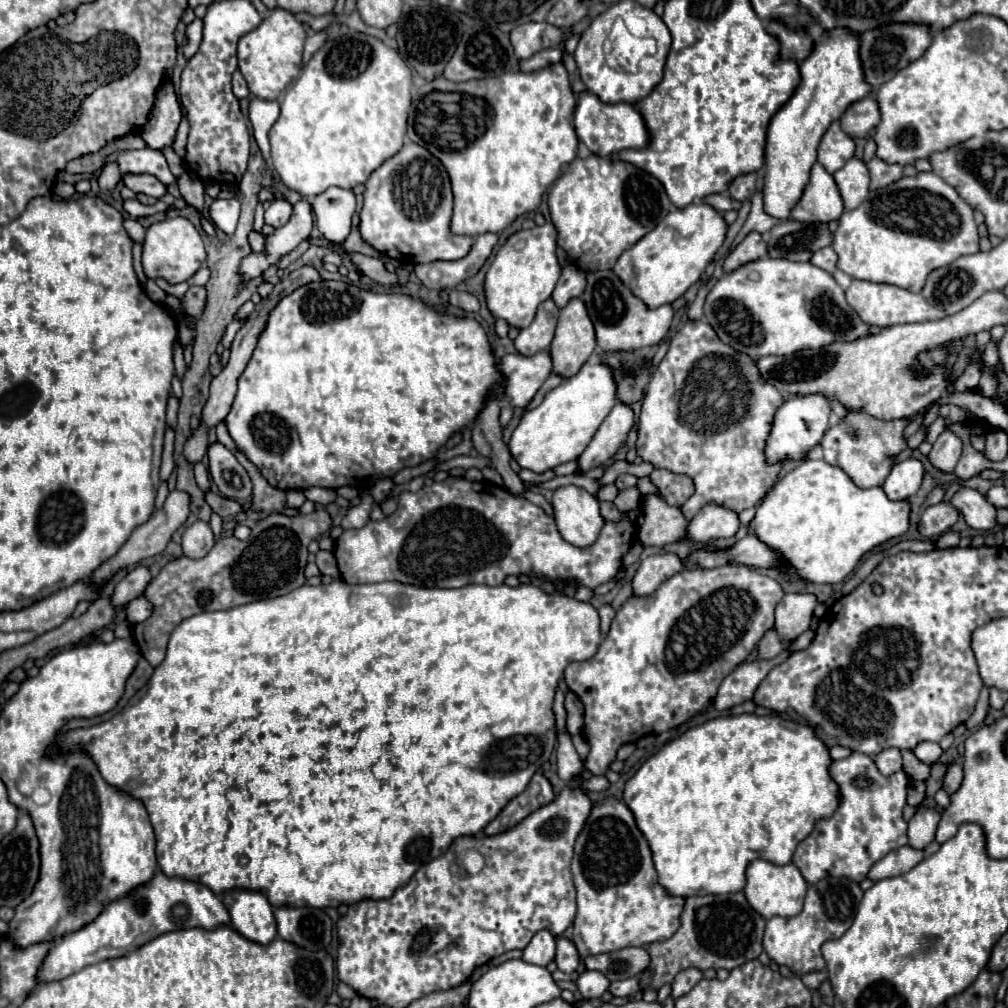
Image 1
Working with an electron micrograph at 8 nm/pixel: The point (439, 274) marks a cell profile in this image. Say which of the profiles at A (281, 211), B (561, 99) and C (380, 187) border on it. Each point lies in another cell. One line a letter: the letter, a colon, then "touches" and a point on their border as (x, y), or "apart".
A: apart
B: touches (485, 233)
C: touches (447, 260)

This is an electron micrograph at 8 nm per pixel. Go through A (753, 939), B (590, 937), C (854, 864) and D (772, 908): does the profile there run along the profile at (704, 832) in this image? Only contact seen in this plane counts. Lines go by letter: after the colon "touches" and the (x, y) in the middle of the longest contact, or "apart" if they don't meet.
A: touches (713, 894)
B: touches (650, 852)
C: touches (824, 816)
D: touches (766, 861)

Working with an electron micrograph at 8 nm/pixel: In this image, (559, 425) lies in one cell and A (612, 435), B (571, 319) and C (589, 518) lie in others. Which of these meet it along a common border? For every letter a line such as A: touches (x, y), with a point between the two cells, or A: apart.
A: touches (596, 431)
B: touches (578, 370)
C: apart

